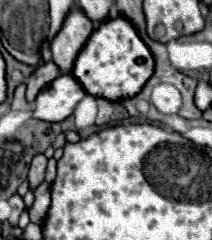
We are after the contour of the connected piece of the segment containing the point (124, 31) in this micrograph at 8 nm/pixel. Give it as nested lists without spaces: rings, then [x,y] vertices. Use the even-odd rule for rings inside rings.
[[[127,17],[105,19],[87,39],[79,51],[73,67],[73,75],[81,81],[89,95],[105,97],[111,101],[135,97],[147,79],[153,75],[153,55],[149,47],[141,41],[137,29]]]

